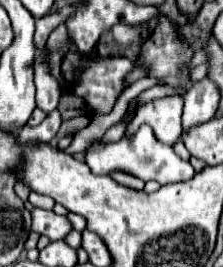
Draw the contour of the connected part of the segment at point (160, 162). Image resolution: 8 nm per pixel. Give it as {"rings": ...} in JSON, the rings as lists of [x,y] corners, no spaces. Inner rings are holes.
{"rings":[[[141,126],[133,138],[121,138],[115,144],[95,144],[87,152],[87,166],[93,170],[93,174],[109,174],[111,170],[123,170],[129,172],[141,180],[155,180],[159,184],[173,184],[173,182],[187,182],[193,178],[195,170],[187,160],[181,160],[171,146],[165,146],[155,140],[149,126]]]}

